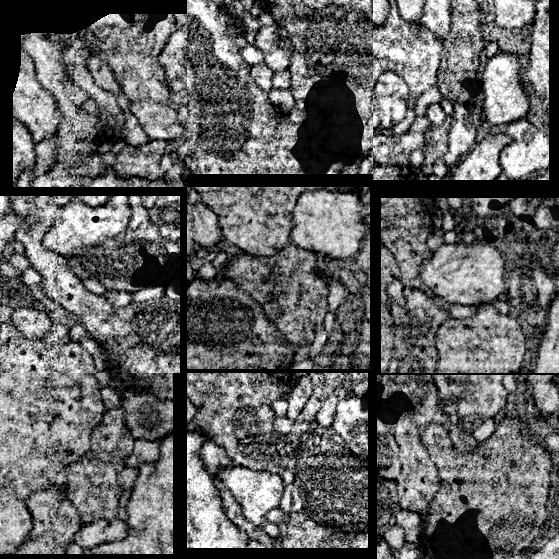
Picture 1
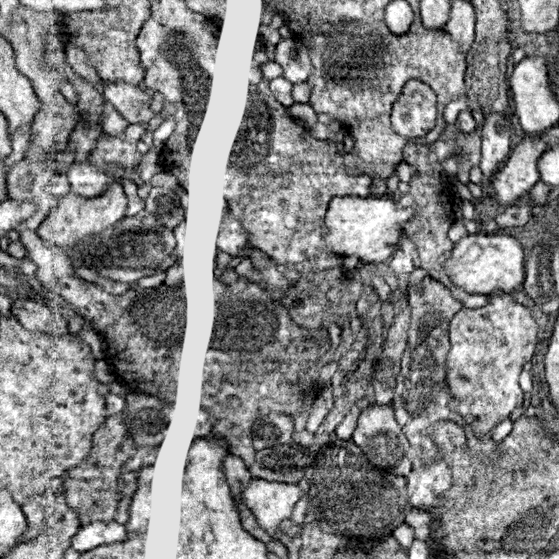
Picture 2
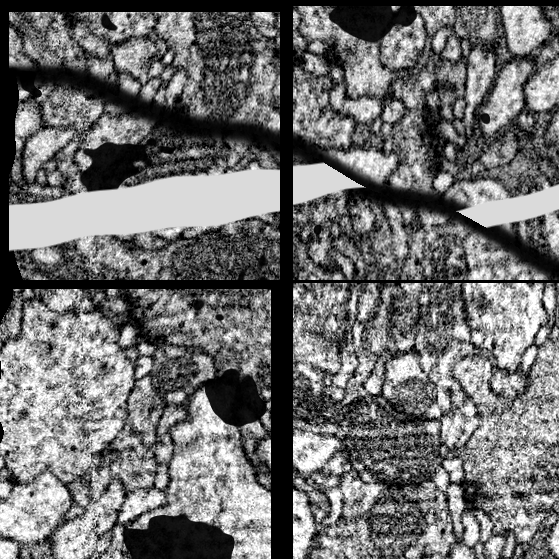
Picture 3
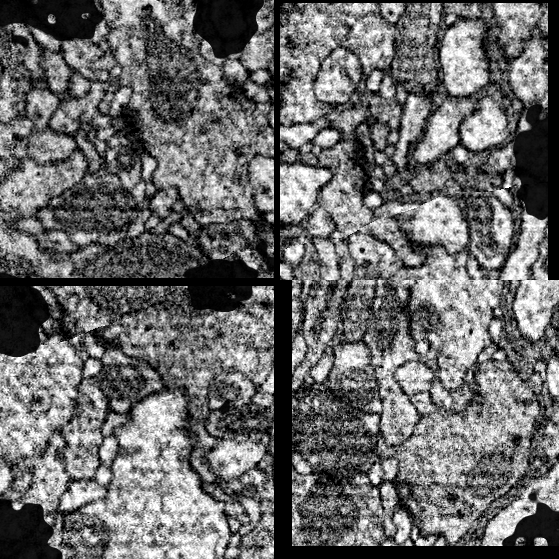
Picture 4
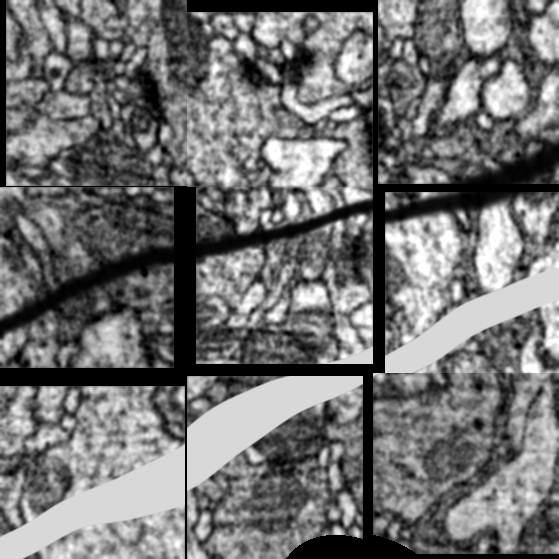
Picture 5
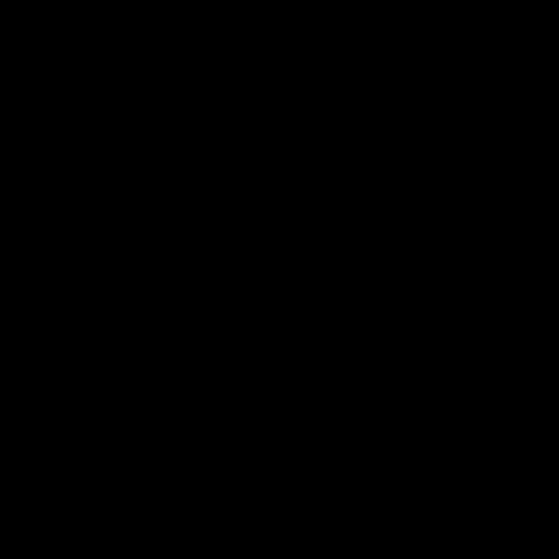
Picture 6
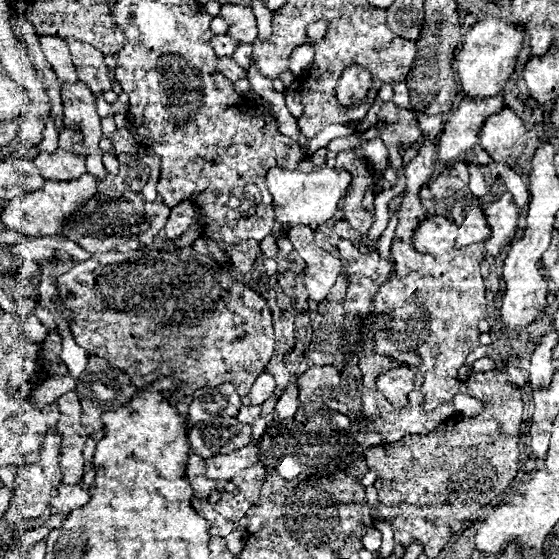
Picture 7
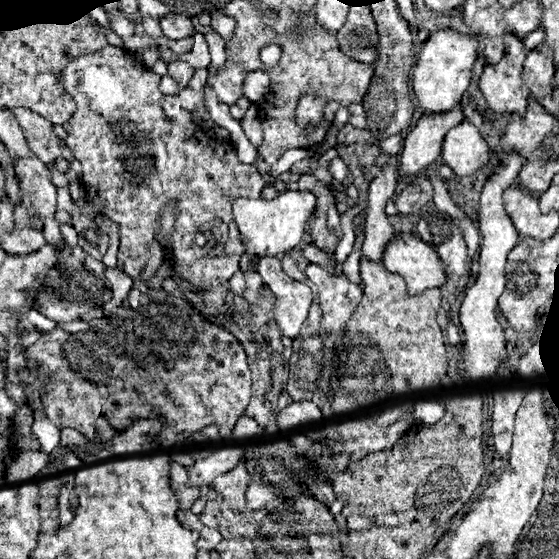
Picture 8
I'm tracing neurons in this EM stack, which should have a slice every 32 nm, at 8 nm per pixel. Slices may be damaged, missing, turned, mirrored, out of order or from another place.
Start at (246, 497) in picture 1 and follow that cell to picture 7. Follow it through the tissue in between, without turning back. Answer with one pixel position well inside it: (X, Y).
(222, 467)

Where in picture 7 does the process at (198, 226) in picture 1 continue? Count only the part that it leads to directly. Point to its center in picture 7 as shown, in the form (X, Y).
(183, 217)

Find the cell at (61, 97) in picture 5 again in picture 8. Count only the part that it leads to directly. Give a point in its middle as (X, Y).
(22, 243)

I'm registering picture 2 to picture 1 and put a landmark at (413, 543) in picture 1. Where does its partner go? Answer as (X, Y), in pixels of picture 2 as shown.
(425, 541)

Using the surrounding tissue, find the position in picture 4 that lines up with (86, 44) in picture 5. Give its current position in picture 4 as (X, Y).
(68, 84)

